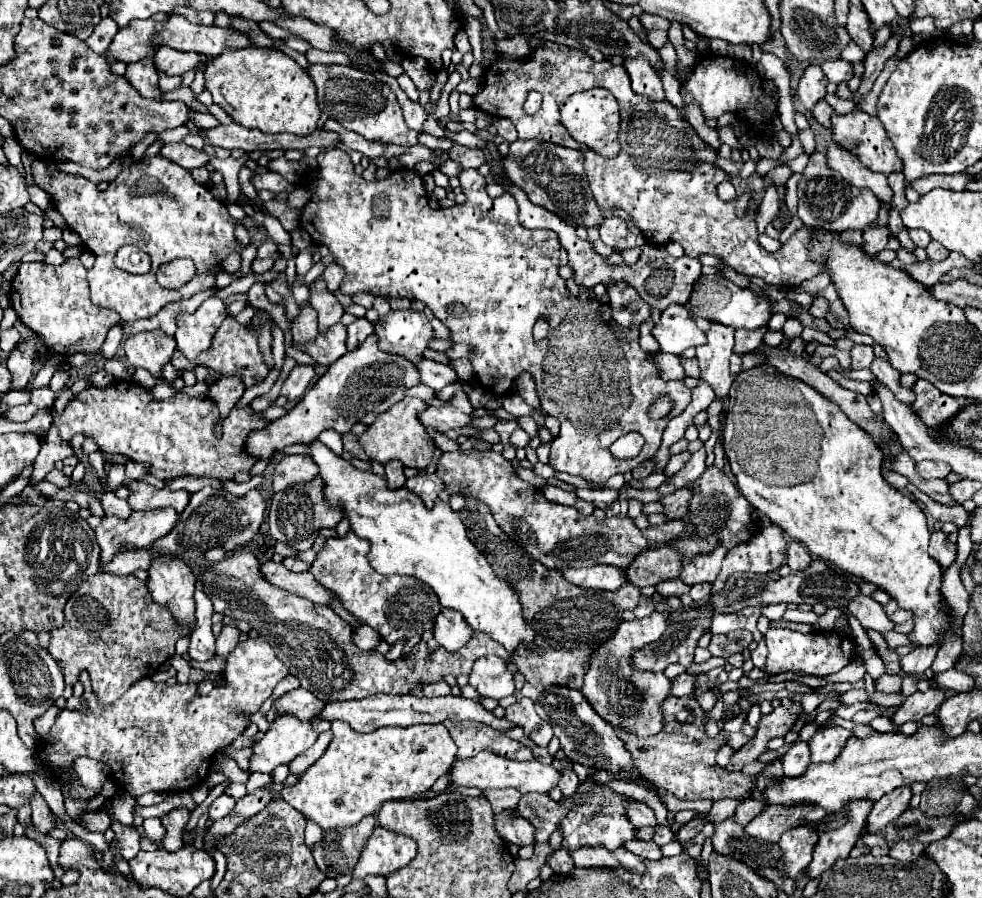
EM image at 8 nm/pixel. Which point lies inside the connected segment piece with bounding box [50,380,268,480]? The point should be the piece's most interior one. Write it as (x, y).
(174, 437)

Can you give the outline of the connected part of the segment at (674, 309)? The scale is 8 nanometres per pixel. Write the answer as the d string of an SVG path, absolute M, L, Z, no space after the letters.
M672 304L662 312L662 318L654 326L652 334L658 340L662 352L670 352L676 356L686 348L706 344L706 334L688 316L688 308L680 304Z

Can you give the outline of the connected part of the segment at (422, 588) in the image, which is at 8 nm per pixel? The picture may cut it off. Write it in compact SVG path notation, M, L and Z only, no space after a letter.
M348 532L344 538L328 538L312 562L310 574L328 590L332 590L342 600L344 608L362 624L376 628L388 644L432 630L434 620L442 610L434 590L412 576L378 574L366 558L368 550L370 542L358 538L354 532Z

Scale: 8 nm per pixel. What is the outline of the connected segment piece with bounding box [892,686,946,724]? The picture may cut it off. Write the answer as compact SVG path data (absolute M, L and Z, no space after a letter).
M932 686L926 692L916 692L916 694L908 696L908 700L896 710L892 720L896 724L904 724L908 720L920 722L926 714L934 714L944 700L946 700L946 692L942 688Z

